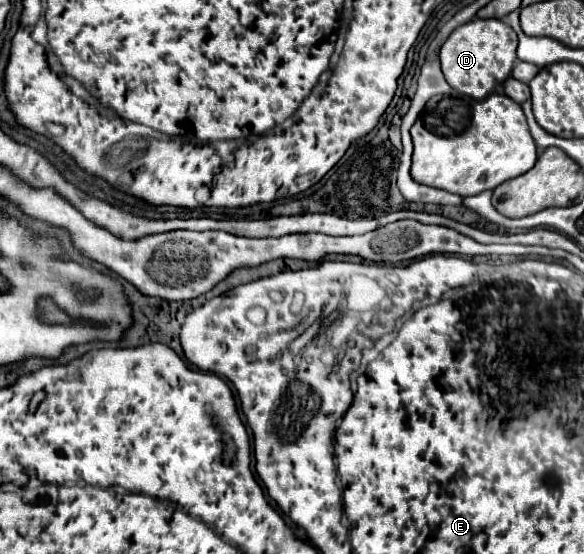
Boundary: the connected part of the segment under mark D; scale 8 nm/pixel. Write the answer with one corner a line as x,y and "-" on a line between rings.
474,19
454,29
444,41
440,48
440,62
442,73
454,91
482,101
494,93
498,83
504,83
504,79
510,77
516,63
516,33
510,25
498,19

